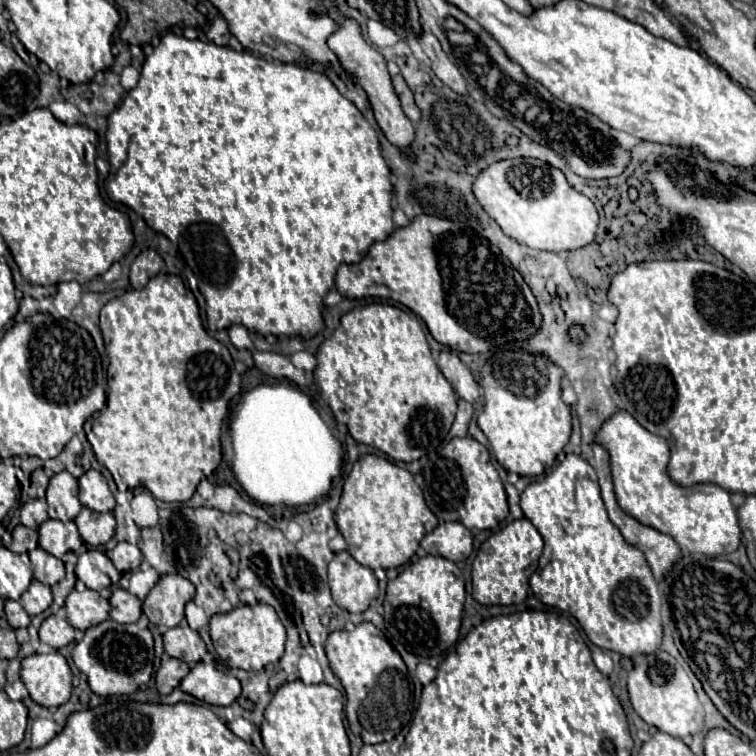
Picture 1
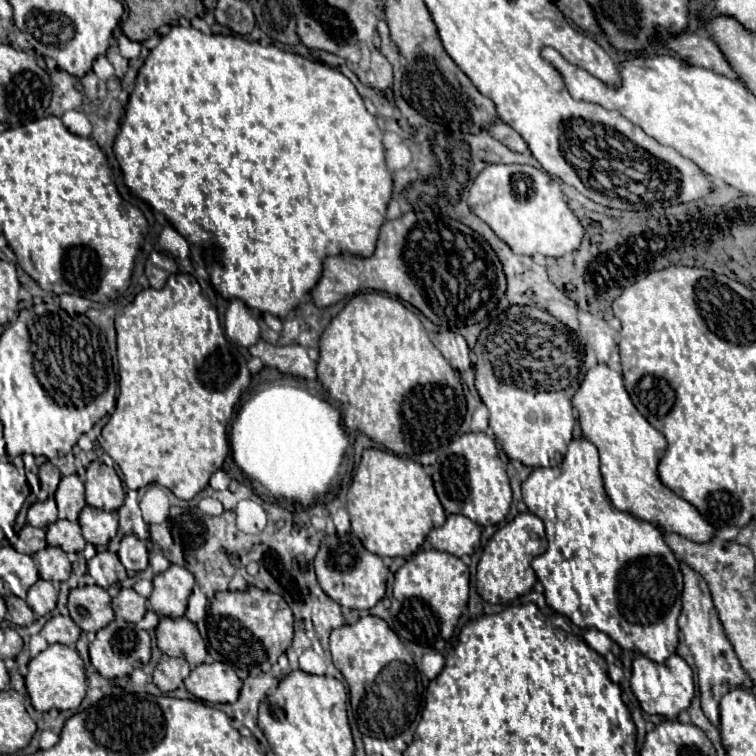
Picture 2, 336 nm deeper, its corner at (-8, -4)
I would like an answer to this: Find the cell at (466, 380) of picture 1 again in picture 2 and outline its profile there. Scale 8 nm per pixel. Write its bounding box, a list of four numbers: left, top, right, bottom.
[432,330,472,374]

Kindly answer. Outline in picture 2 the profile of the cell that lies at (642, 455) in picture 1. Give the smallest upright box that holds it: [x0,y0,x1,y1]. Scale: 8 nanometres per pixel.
[572,364,716,544]

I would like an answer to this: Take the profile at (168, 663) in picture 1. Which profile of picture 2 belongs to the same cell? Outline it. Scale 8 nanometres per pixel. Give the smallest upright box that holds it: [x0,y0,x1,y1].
[154,656,190,692]

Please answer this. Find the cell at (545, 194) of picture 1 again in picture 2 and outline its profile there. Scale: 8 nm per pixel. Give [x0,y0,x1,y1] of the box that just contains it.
[468,164,584,256]

